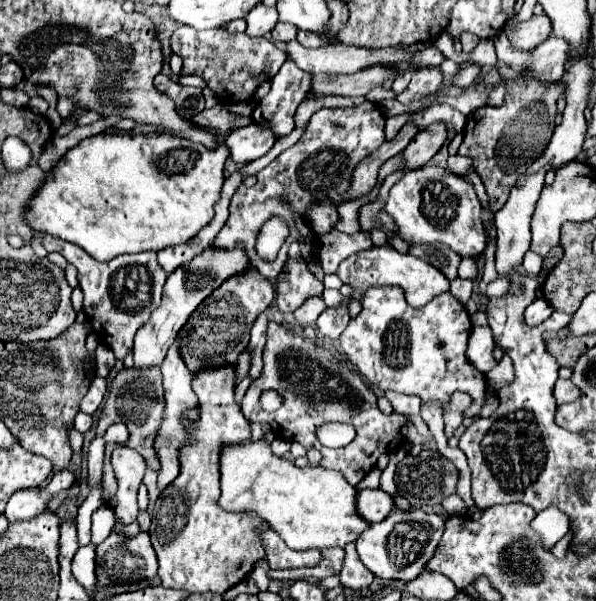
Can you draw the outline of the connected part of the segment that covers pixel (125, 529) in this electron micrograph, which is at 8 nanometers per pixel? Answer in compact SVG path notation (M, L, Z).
M115 520L115 524L114 524L112 530L115 532L125 534L125 536L127 536L127 538L132 538L133 536L136 536L138 533L141 532L140 526L137 523L137 521L129 524L129 525L123 525L118 520Z

